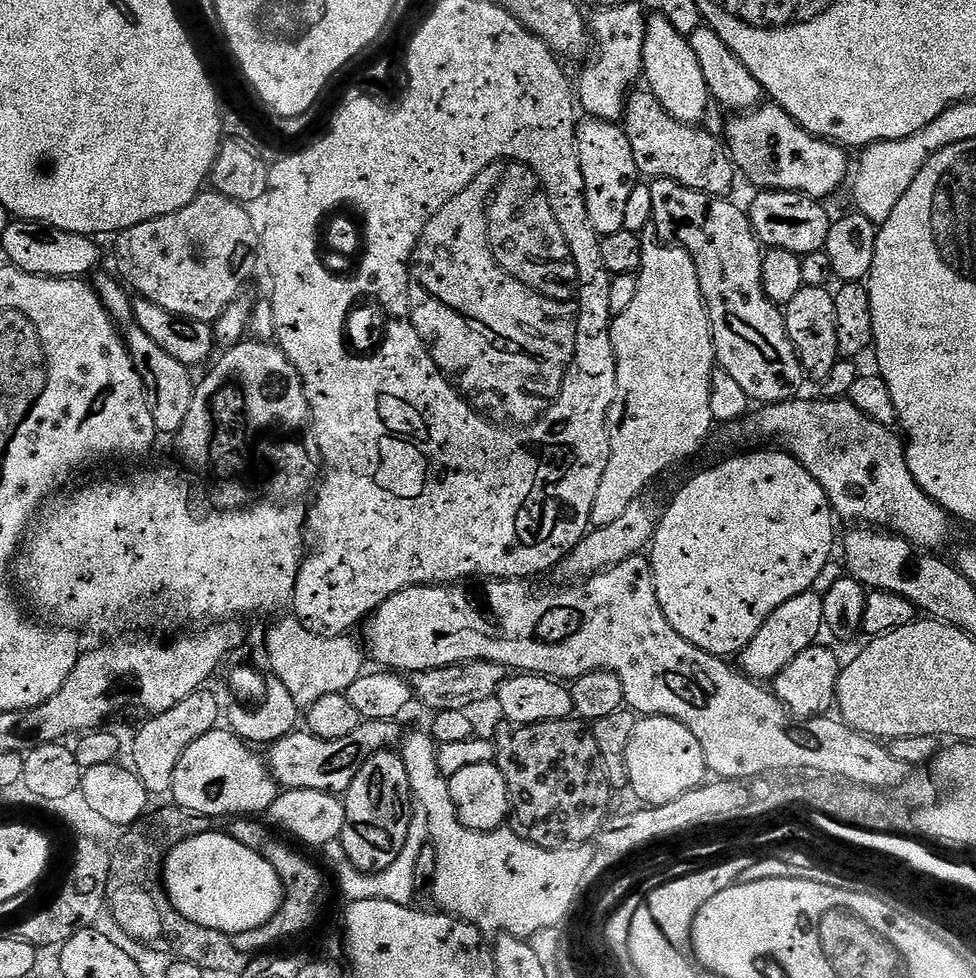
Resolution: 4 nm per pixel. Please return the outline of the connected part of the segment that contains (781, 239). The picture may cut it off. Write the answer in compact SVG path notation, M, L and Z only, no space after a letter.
M760 190L754 201L754 206L747 212L748 220L756 231L765 249L777 248L790 250L796 256L802 257L811 252L823 249L832 220L825 205L813 196L803 196L801 192L769 192Z

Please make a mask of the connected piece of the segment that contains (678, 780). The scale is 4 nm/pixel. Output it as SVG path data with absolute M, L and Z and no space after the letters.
M646 716L637 719L630 746L626 746L624 763L626 781L644 806L669 804L687 791L699 788L706 780L708 767L702 754L702 745L682 722L669 716Z

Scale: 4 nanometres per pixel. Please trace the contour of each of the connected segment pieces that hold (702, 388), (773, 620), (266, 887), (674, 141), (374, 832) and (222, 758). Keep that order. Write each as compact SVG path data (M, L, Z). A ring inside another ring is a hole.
M647 224L640 233L640 237L643 242L642 262L640 263L640 270L636 274L634 302L630 302L630 306L626 306L626 310L622 315L615 317L610 325L612 329L612 349L616 352L616 396L612 400L611 408L608 410L608 461L606 462L606 470L602 474L602 482L598 482L598 494L594 494L590 498L592 528L610 526L610 522L614 522L621 516L626 511L626 506L630 506L630 502L634 502L634 498L641 496L647 489L644 487L651 480L658 479L667 468L674 467L679 460L694 455L703 446L704 439L711 434L712 428L714 432L714 421L710 414L710 382L718 361L716 359L716 347L712 341L712 323L708 321L708 309L704 307L704 295L700 289L696 267L690 258L689 252L684 248L658 241L655 224Z
M811 590L798 594L790 598L790 602L782 602L782 606L778 606L778 610L766 618L758 634L754 634L751 642L739 653L739 667L744 675L751 676L757 682L771 682L783 668L794 662L794 658L798 658L798 654L802 654L802 650L817 643L819 636L816 635L824 627L823 595Z
M224 830L203 832L171 849L162 865L162 883L178 914L212 932L224 932L229 938L277 919L286 895L274 866Z
M636 90L629 95L622 127L630 142L630 150L634 150L634 166L641 177L673 180L707 196L730 196L738 169L721 137L711 136L702 126L678 122L678 118L671 116L652 92Z
M385 750L374 754L354 778L342 796L347 822L342 826L340 842L353 867L360 872L376 873L386 870L398 859L406 845L410 827L412 791L406 766L402 766L399 751Z
M213 730L202 734L198 742L194 742L178 758L178 770L174 770L174 782L170 793L175 807L184 808L188 812L193 812L196 816L224 816L223 818L248 818L253 814L264 814L278 795L278 785L276 779L272 777L272 769L268 767L265 757L260 756L259 751L253 750L245 741L241 740L235 732L231 730Z

